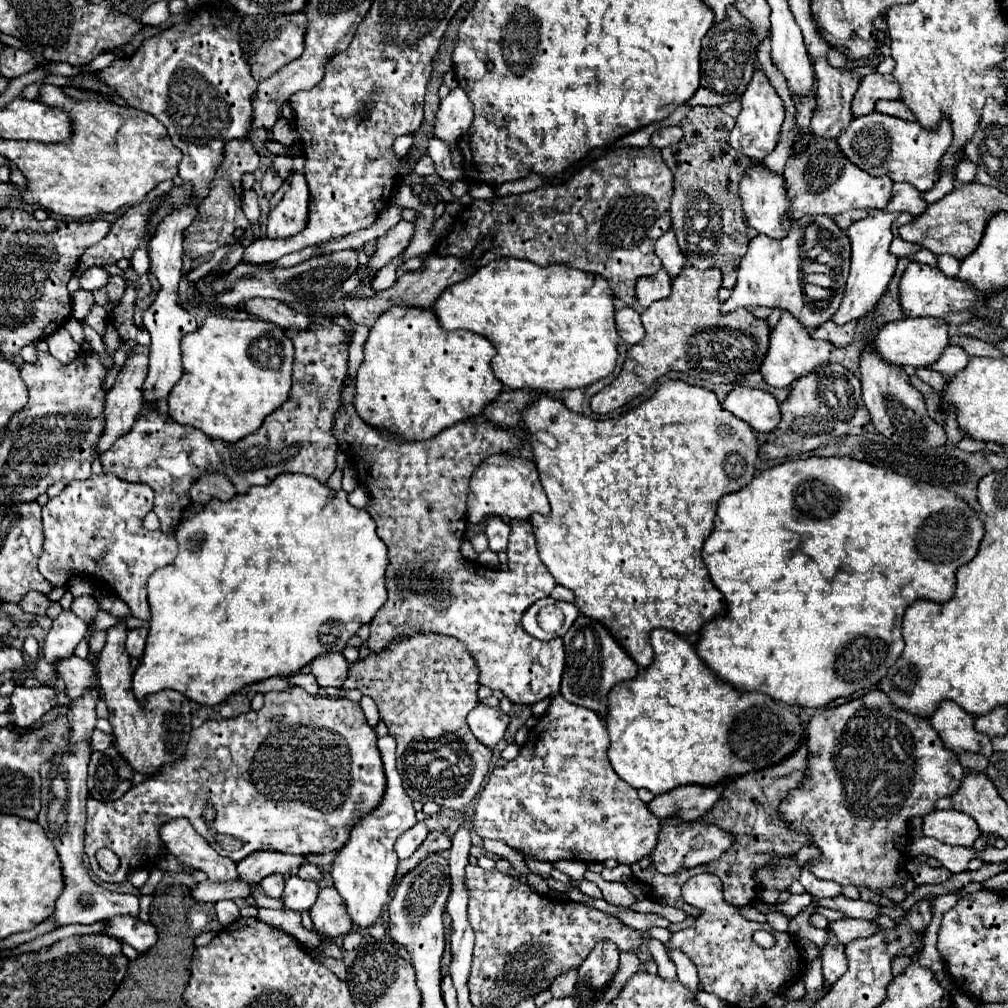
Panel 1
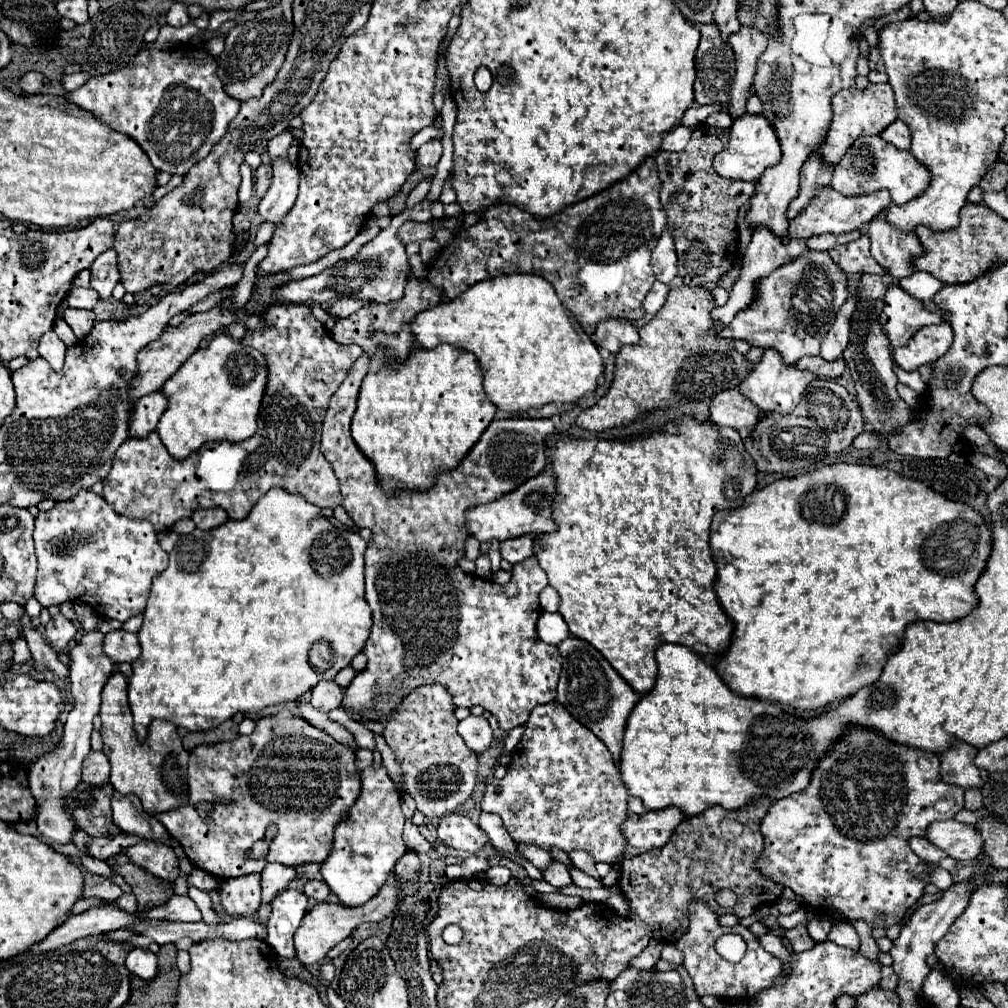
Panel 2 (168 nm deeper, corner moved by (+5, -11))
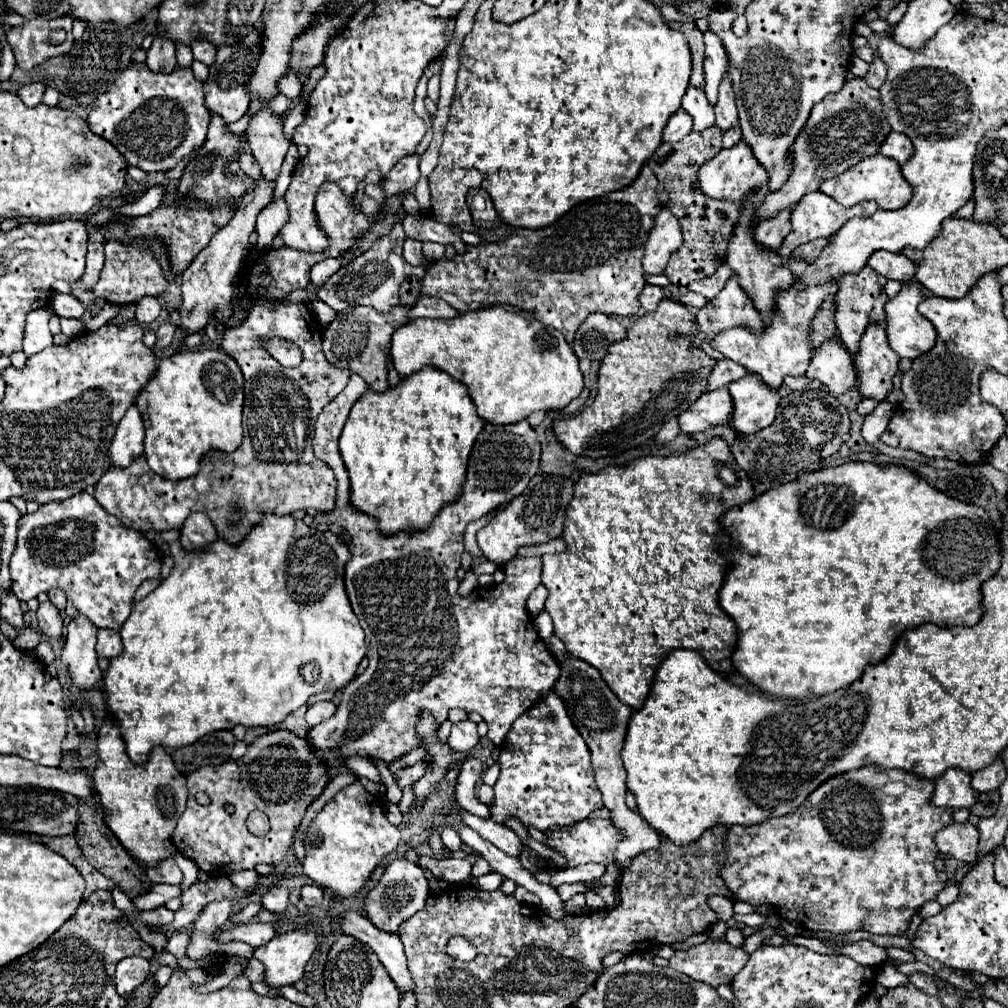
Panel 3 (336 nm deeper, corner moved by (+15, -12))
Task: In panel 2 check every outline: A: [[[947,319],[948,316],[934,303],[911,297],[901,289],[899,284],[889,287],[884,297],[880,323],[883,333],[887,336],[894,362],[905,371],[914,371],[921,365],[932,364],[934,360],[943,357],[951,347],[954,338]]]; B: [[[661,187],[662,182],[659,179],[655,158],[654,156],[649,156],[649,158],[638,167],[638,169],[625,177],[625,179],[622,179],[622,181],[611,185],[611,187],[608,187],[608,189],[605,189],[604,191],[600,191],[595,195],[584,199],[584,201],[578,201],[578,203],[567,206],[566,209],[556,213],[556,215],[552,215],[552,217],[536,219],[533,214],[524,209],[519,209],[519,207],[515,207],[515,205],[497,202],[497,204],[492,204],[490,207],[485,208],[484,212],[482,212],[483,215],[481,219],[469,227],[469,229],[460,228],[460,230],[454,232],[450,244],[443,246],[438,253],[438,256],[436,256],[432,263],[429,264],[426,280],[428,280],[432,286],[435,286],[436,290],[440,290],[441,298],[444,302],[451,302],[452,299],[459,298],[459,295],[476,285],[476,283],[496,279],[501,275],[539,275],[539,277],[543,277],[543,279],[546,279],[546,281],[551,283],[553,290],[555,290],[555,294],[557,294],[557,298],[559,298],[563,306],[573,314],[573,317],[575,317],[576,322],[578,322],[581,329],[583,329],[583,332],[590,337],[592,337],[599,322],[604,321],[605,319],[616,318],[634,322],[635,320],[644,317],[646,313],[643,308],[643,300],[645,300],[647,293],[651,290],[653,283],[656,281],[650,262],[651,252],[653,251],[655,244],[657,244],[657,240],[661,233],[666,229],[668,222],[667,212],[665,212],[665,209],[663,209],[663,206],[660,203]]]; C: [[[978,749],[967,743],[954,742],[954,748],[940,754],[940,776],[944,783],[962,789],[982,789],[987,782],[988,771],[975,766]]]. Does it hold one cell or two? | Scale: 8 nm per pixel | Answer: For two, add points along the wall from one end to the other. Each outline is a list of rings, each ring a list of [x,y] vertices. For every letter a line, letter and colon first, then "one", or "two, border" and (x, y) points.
A: two, border (946, 322), (943, 320), (933, 324), (926, 324), (905, 345), (892, 350)
B: one
C: one

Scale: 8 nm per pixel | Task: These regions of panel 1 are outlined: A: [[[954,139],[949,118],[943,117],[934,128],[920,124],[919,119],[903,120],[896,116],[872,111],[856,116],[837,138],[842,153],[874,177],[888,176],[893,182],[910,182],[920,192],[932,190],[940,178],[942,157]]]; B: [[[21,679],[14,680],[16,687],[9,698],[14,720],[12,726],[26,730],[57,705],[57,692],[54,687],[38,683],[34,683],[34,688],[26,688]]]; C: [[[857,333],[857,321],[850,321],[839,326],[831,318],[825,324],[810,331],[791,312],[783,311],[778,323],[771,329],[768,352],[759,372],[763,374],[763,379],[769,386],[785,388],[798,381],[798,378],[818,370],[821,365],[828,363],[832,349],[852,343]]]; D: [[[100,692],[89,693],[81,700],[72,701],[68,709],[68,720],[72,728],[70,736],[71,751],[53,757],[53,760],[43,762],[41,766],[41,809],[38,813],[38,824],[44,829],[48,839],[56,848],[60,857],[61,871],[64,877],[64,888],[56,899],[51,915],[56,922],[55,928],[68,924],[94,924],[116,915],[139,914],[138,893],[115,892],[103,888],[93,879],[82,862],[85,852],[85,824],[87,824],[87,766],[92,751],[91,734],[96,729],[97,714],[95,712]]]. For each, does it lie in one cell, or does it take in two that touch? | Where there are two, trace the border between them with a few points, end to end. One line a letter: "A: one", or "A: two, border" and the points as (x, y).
A: one
B: one
C: two, border (811, 331), (810, 334), (814, 338), (827, 339), (834, 346)
D: one

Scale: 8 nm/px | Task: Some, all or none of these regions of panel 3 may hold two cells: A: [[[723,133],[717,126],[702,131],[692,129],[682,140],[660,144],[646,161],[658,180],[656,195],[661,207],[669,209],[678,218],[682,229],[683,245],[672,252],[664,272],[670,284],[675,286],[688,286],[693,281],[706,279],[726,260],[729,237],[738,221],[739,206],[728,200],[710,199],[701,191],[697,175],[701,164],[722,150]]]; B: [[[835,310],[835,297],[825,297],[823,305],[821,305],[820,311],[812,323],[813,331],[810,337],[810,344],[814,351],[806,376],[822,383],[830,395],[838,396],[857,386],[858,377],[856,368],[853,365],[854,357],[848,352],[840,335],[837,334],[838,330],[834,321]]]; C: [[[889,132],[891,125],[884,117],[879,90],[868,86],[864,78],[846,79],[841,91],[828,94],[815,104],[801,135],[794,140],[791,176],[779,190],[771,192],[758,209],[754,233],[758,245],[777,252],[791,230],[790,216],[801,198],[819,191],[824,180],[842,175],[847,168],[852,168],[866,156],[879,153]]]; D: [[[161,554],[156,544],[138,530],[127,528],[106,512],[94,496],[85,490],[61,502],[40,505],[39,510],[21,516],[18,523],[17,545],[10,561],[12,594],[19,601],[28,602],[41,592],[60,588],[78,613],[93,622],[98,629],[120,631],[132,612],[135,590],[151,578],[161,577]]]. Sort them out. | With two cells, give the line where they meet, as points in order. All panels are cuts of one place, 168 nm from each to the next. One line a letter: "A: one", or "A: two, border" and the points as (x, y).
A: one
B: two, border (836, 334), (825, 339), (814, 349)
C: two, border (794, 206), (788, 205), (768, 217), (762, 217), (757, 222)
D: one

